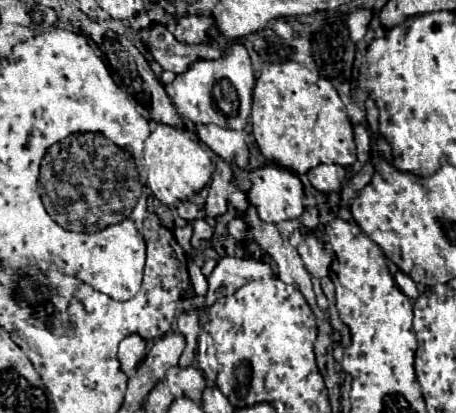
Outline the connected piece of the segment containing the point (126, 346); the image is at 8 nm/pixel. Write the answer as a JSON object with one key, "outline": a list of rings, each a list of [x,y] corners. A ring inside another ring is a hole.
{"outline":[[[126,336],[120,344],[118,344],[118,360],[120,360],[120,368],[124,372],[132,372],[138,362],[144,356],[144,342],[138,336]]]}

